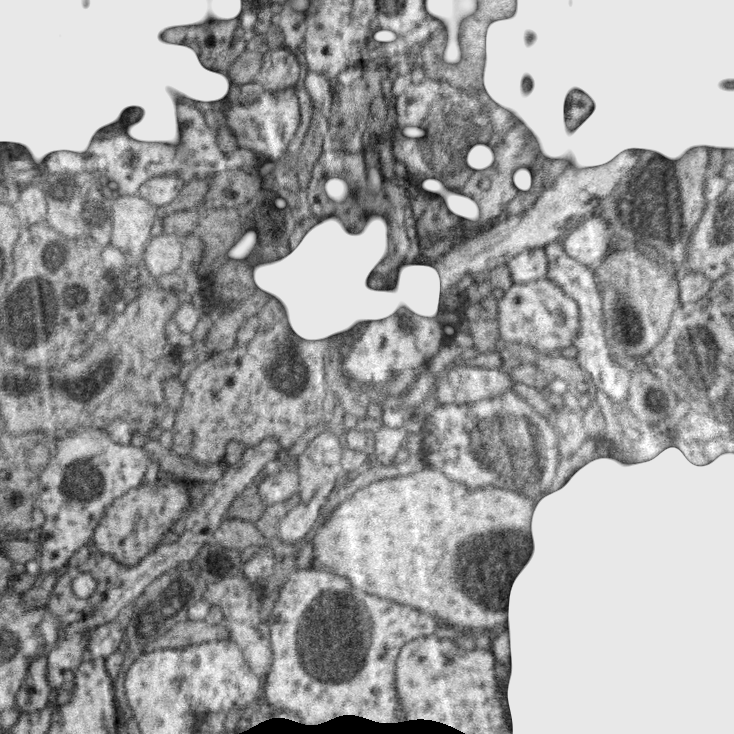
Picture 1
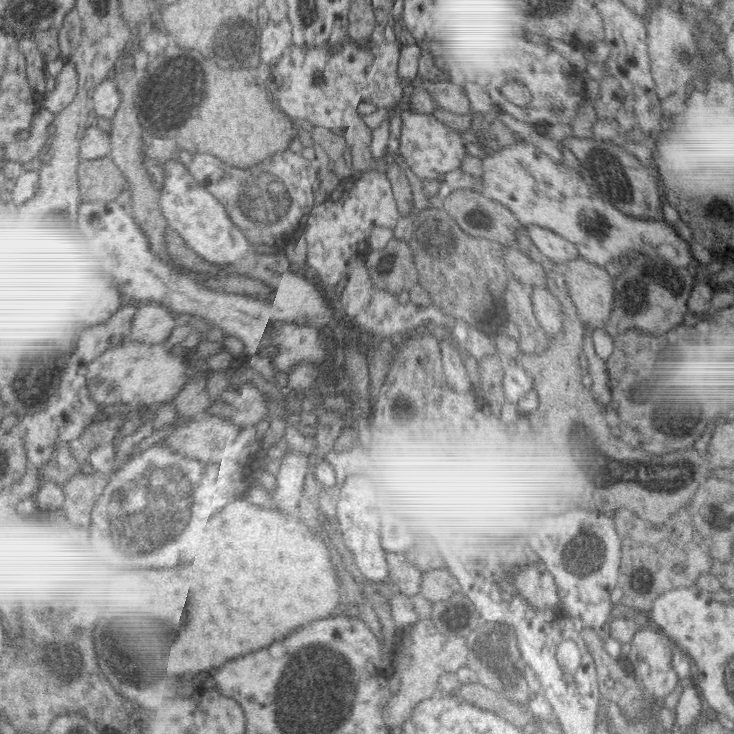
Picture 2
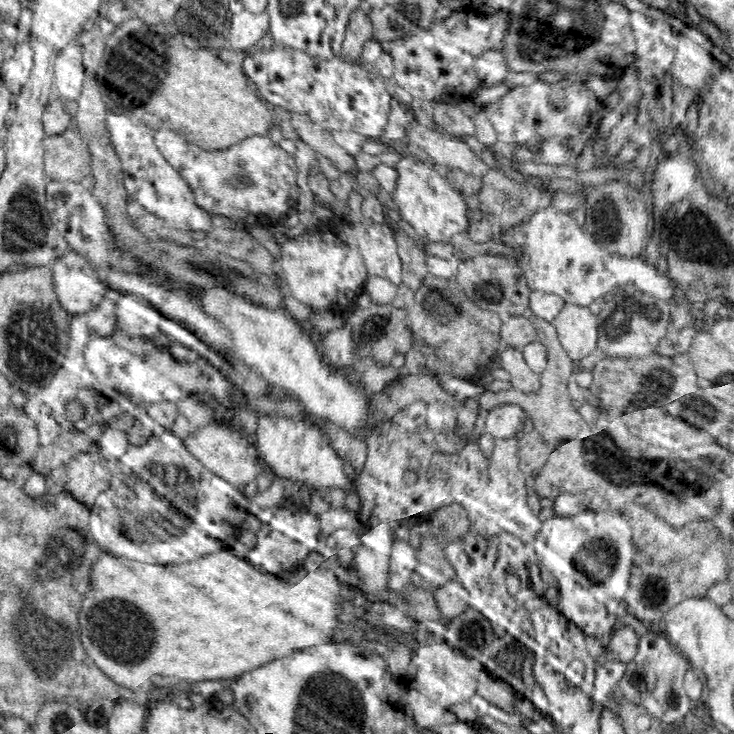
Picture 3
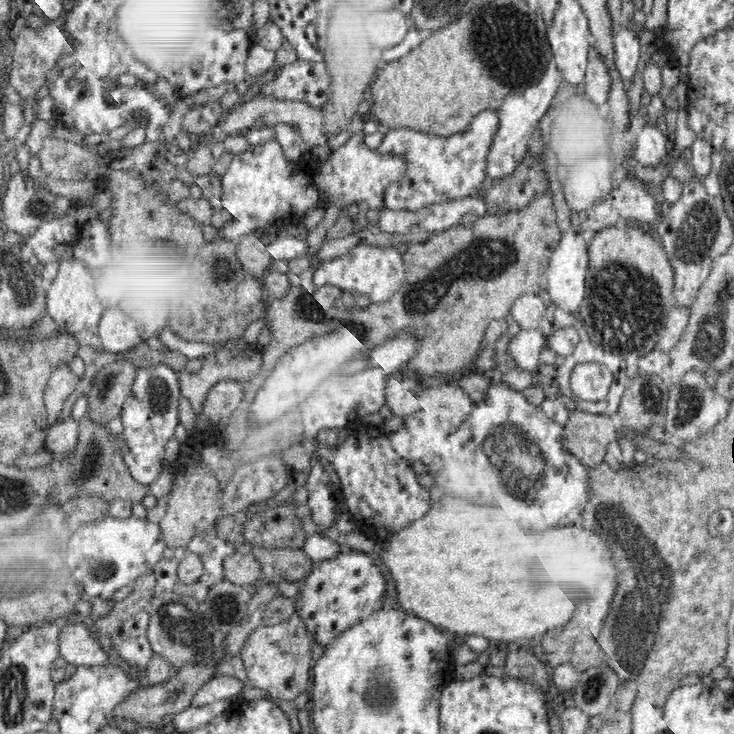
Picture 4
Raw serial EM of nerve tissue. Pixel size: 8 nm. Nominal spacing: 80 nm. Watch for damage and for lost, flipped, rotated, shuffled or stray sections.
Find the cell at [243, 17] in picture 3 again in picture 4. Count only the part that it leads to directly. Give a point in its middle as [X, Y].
[383, 29]

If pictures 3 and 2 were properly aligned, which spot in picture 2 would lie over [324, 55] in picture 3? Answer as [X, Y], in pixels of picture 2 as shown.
[336, 55]

